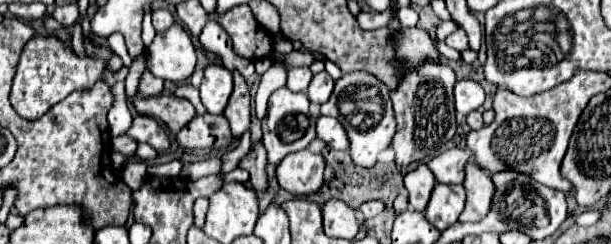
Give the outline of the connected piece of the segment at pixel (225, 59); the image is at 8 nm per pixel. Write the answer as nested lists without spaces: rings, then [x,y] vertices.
[[[207,21],[207,25],[203,27],[199,41],[203,45],[205,51],[213,53],[215,57],[219,57],[221,65],[227,67],[229,71],[239,71],[245,79],[251,77],[255,73],[255,63],[251,59],[241,59],[233,47],[231,47],[231,37],[225,33],[225,29],[215,21]]]

